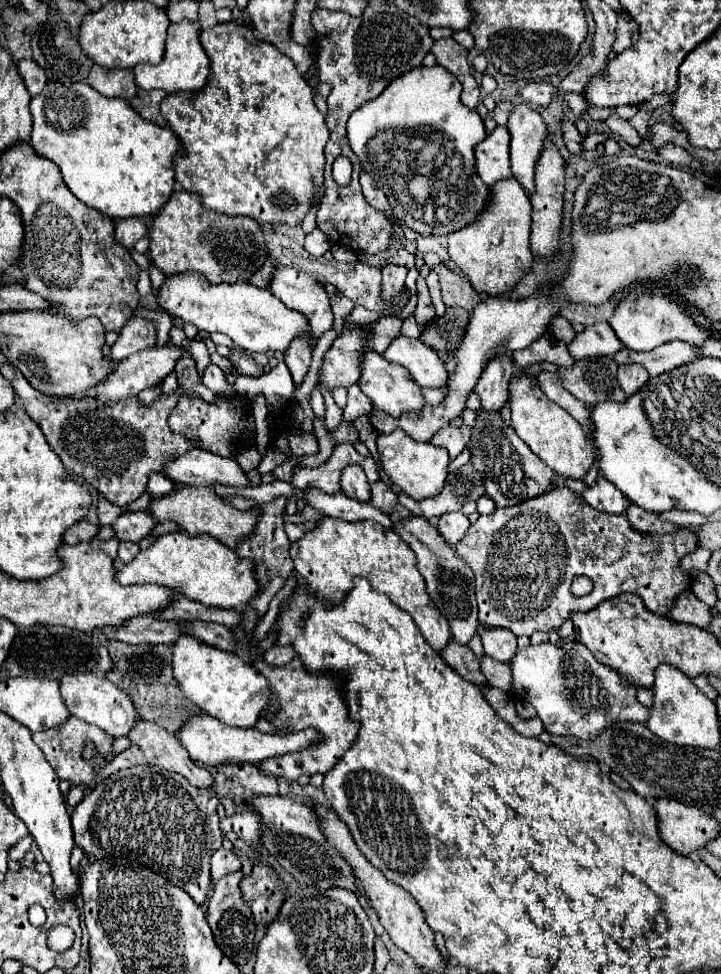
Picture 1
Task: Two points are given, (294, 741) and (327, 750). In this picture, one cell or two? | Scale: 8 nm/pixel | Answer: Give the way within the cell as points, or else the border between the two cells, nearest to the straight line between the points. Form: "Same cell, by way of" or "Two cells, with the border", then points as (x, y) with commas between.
Two cells, with the border (262, 764), (285, 754), (311, 749), (322, 741), (319, 731), (311, 727), (299, 730), (299, 732), (289, 732), (289, 734), (278, 733)

